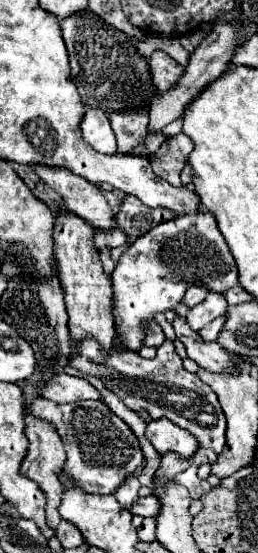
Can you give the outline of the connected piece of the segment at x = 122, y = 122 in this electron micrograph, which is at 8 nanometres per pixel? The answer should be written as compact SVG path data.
M129 110L129 114L111 114L111 128L117 136L117 152L147 154L143 140L147 136L147 110Z

